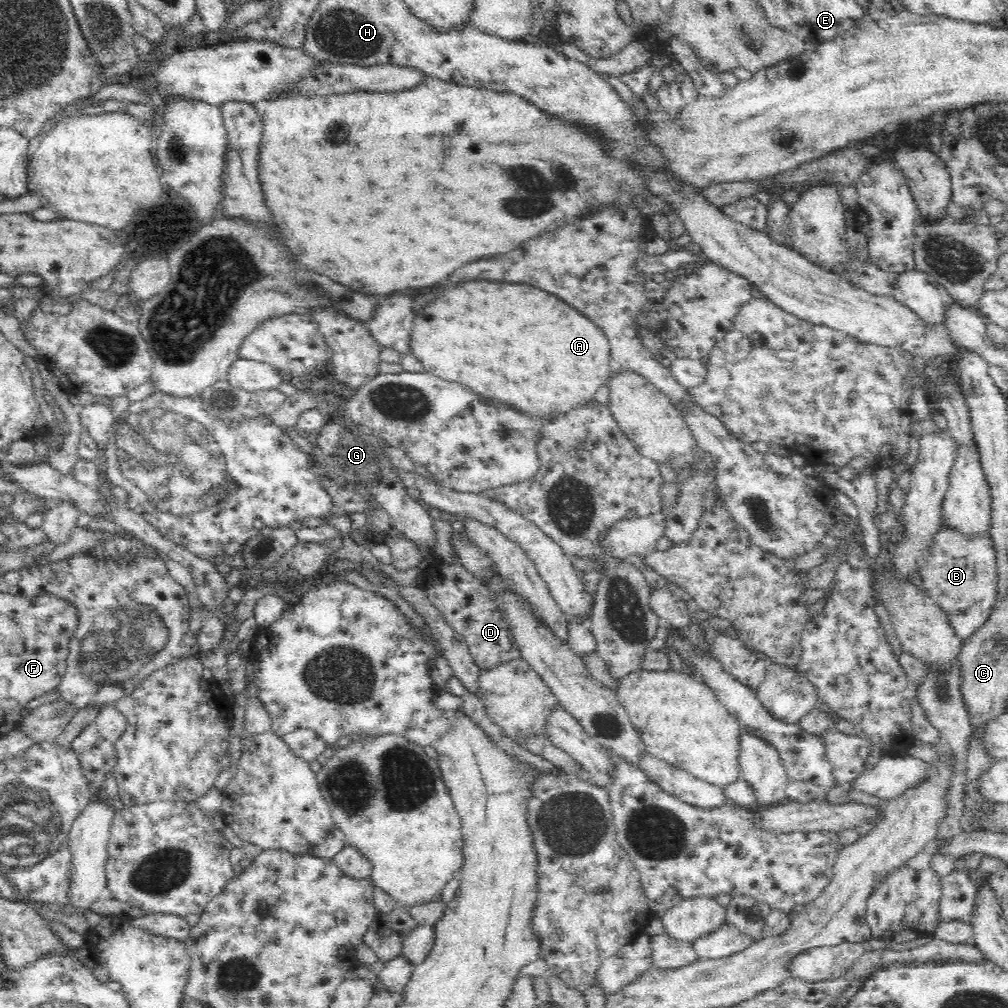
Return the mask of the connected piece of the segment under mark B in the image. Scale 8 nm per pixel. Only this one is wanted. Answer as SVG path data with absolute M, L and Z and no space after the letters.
M943 529L930 548L929 558L920 562L920 577L929 595L946 613L956 635L970 638L988 620L998 594L996 548L990 532L974 539Z

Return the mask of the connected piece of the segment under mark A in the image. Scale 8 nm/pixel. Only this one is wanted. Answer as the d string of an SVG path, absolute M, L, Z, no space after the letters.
M468 282L468 284L458 284L454 288L448 288L444 296L436 298L434 304L428 304L421 311L421 314L413 318L413 331L411 334L411 352L423 364L424 370L438 374L440 378L452 380L466 384L474 394L480 394L485 399L494 399L504 402L506 406L514 410L522 410L522 414L530 418L554 418L558 414L566 414L574 408L586 406L594 394L609 382L614 366L611 346L606 333L591 319L565 300L560 300L558 296L551 292L542 292L540 288L532 288L528 284L494 284L494 282Z

